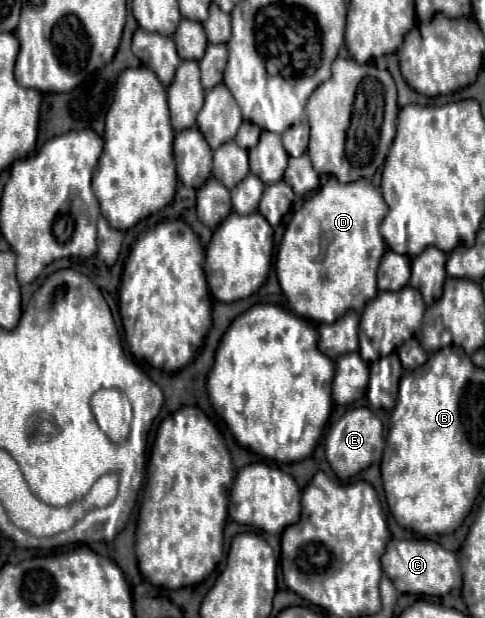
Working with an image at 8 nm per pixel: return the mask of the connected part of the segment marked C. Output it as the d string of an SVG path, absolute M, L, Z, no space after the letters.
M391 539L387 543L385 555L381 557L383 573L393 581L395 589L399 593L411 593L411 595L447 595L451 589L461 587L461 567L457 561L457 555L443 549L439 543L429 539Z

